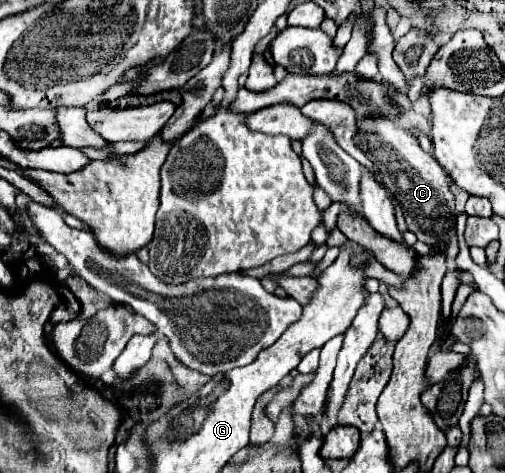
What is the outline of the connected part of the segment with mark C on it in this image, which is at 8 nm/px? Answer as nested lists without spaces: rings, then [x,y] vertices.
[[[364,116],[356,126],[358,132],[354,142],[376,164],[382,176],[382,184],[402,204],[408,230],[430,248],[444,248],[452,260],[456,256],[454,196],[448,188],[448,176],[442,172],[442,166],[430,154],[426,154],[418,140],[402,130],[390,116]]]

